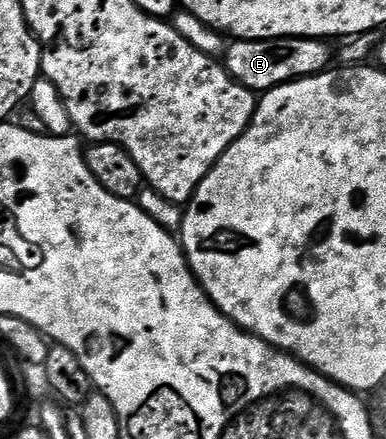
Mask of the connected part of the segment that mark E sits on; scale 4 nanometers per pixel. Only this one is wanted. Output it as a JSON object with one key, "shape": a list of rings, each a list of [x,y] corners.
{"shape":[[[318,37],[235,40],[224,51],[223,65],[239,84],[256,94],[262,94],[277,85],[326,71],[332,65],[331,48],[328,44],[328,41]]]}

